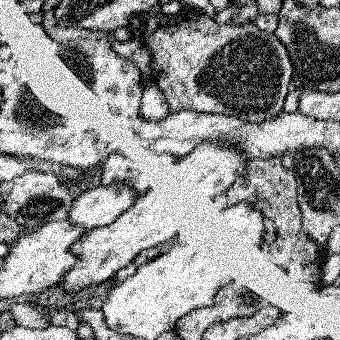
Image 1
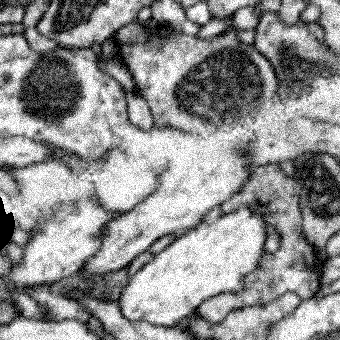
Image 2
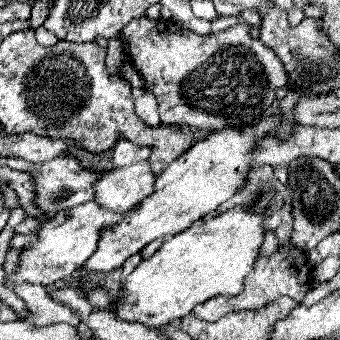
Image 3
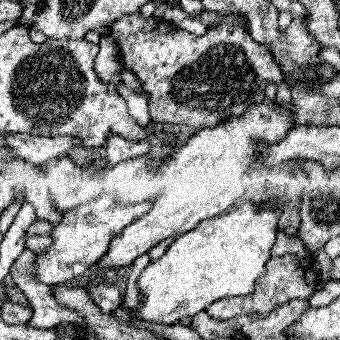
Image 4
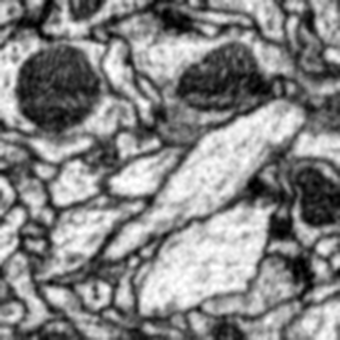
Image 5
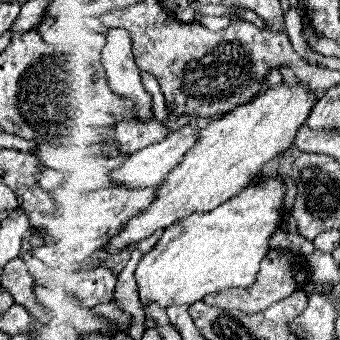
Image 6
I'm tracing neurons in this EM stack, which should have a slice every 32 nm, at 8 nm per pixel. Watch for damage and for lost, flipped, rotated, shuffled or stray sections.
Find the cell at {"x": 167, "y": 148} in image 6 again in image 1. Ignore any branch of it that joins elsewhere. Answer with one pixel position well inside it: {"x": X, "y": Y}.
{"x": 96, "y": 208}

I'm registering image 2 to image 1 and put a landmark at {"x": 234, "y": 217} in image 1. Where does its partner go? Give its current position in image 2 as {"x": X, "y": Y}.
{"x": 227, "y": 227}

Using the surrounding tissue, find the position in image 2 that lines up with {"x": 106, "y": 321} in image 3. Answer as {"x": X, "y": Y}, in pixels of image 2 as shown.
{"x": 113, "y": 318}

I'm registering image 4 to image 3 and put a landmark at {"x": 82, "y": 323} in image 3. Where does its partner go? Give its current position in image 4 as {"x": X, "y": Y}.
{"x": 91, "y": 324}

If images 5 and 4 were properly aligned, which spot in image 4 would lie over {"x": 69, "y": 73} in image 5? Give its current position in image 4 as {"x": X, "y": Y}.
{"x": 60, "y": 72}

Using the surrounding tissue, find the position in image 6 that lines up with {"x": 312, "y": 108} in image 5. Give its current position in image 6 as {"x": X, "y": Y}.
{"x": 313, "y": 102}

